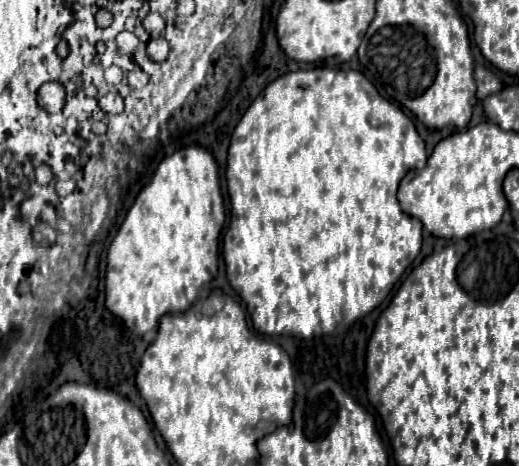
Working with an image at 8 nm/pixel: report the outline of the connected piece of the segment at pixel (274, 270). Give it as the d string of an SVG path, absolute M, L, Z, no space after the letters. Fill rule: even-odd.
M316 67L313 70L297 70L287 72L273 80L247 108L243 118L239 120L227 156L227 190L231 198L231 228L223 236L223 260L227 266L227 278L233 290L247 304L247 312L253 320L255 330L277 336L289 334L295 338L313 338L321 334L341 334L353 322L369 314L375 306L379 306L385 296L391 292L393 284L401 278L405 268L415 260L421 250L421 230L423 224L407 216L397 202L397 186L405 172L413 168L423 168L427 162L425 142L417 134L413 120L395 104L385 100L375 86L357 70L329 70L327 67ZM249 158L253 158L253 174L249 172Z

